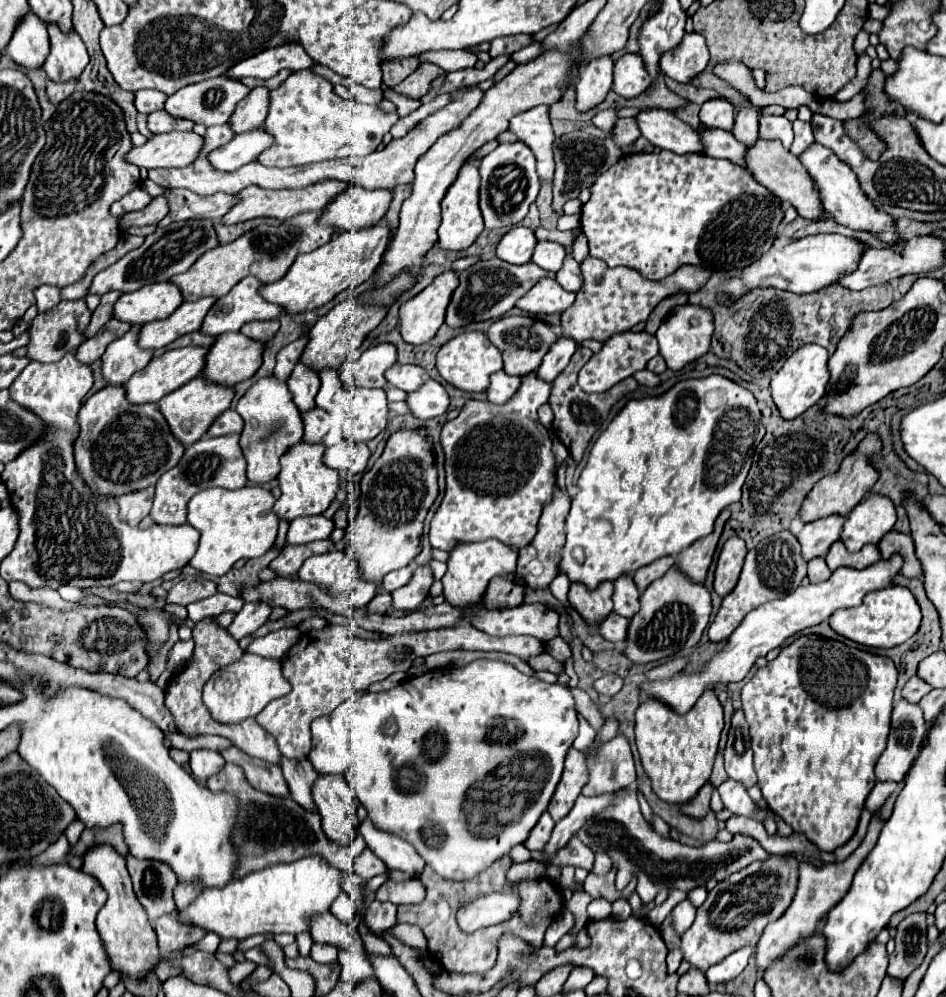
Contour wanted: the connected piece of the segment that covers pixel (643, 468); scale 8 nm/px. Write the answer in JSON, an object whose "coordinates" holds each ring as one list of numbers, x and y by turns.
{"coordinates":[[711,374,705,378,689,378,689,380,681,380,677,382,673,388,669,388,665,394,659,396,647,396,641,400,629,400,617,414,615,418,609,422,609,426,599,434,599,438,595,440,587,464,579,476,577,482,577,494,571,502,571,512,567,516,567,544,563,548,561,554,561,562,559,562,559,570,567,572,571,582,581,582,587,588,595,588,599,582,603,580,617,580,623,574,635,572,637,568,651,564,653,560,673,554,677,556,681,550,685,550,687,546,691,546,695,540,707,536,709,532,713,532,713,524,715,518,721,514,723,508,735,504,737,500,741,500,741,488,747,480,749,468,753,464,753,456,755,456,755,448,757,444,763,440,765,436,765,424,761,422,761,410,757,406,757,400,753,396,751,390,739,386,737,382,719,376,719,374]]}

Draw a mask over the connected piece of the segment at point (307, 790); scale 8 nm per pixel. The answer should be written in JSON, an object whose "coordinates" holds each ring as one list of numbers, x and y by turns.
{"coordinates":[[283,756,281,768,291,790,291,798,299,802,303,808,315,810,315,804,311,798,311,786,317,778,317,770,313,768,313,764,309,760,285,760]]}

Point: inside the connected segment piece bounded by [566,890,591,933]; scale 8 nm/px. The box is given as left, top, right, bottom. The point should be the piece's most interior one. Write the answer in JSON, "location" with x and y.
{"location":[579,902]}

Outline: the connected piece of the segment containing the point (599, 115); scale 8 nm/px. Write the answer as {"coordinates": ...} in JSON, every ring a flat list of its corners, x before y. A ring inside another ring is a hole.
{"coordinates":[[609,108,597,112,591,121,597,128,601,128,601,130,609,136,609,132,611,132,611,128,613,128,613,124,615,124,617,120,618,116,616,110,614,108]]}

